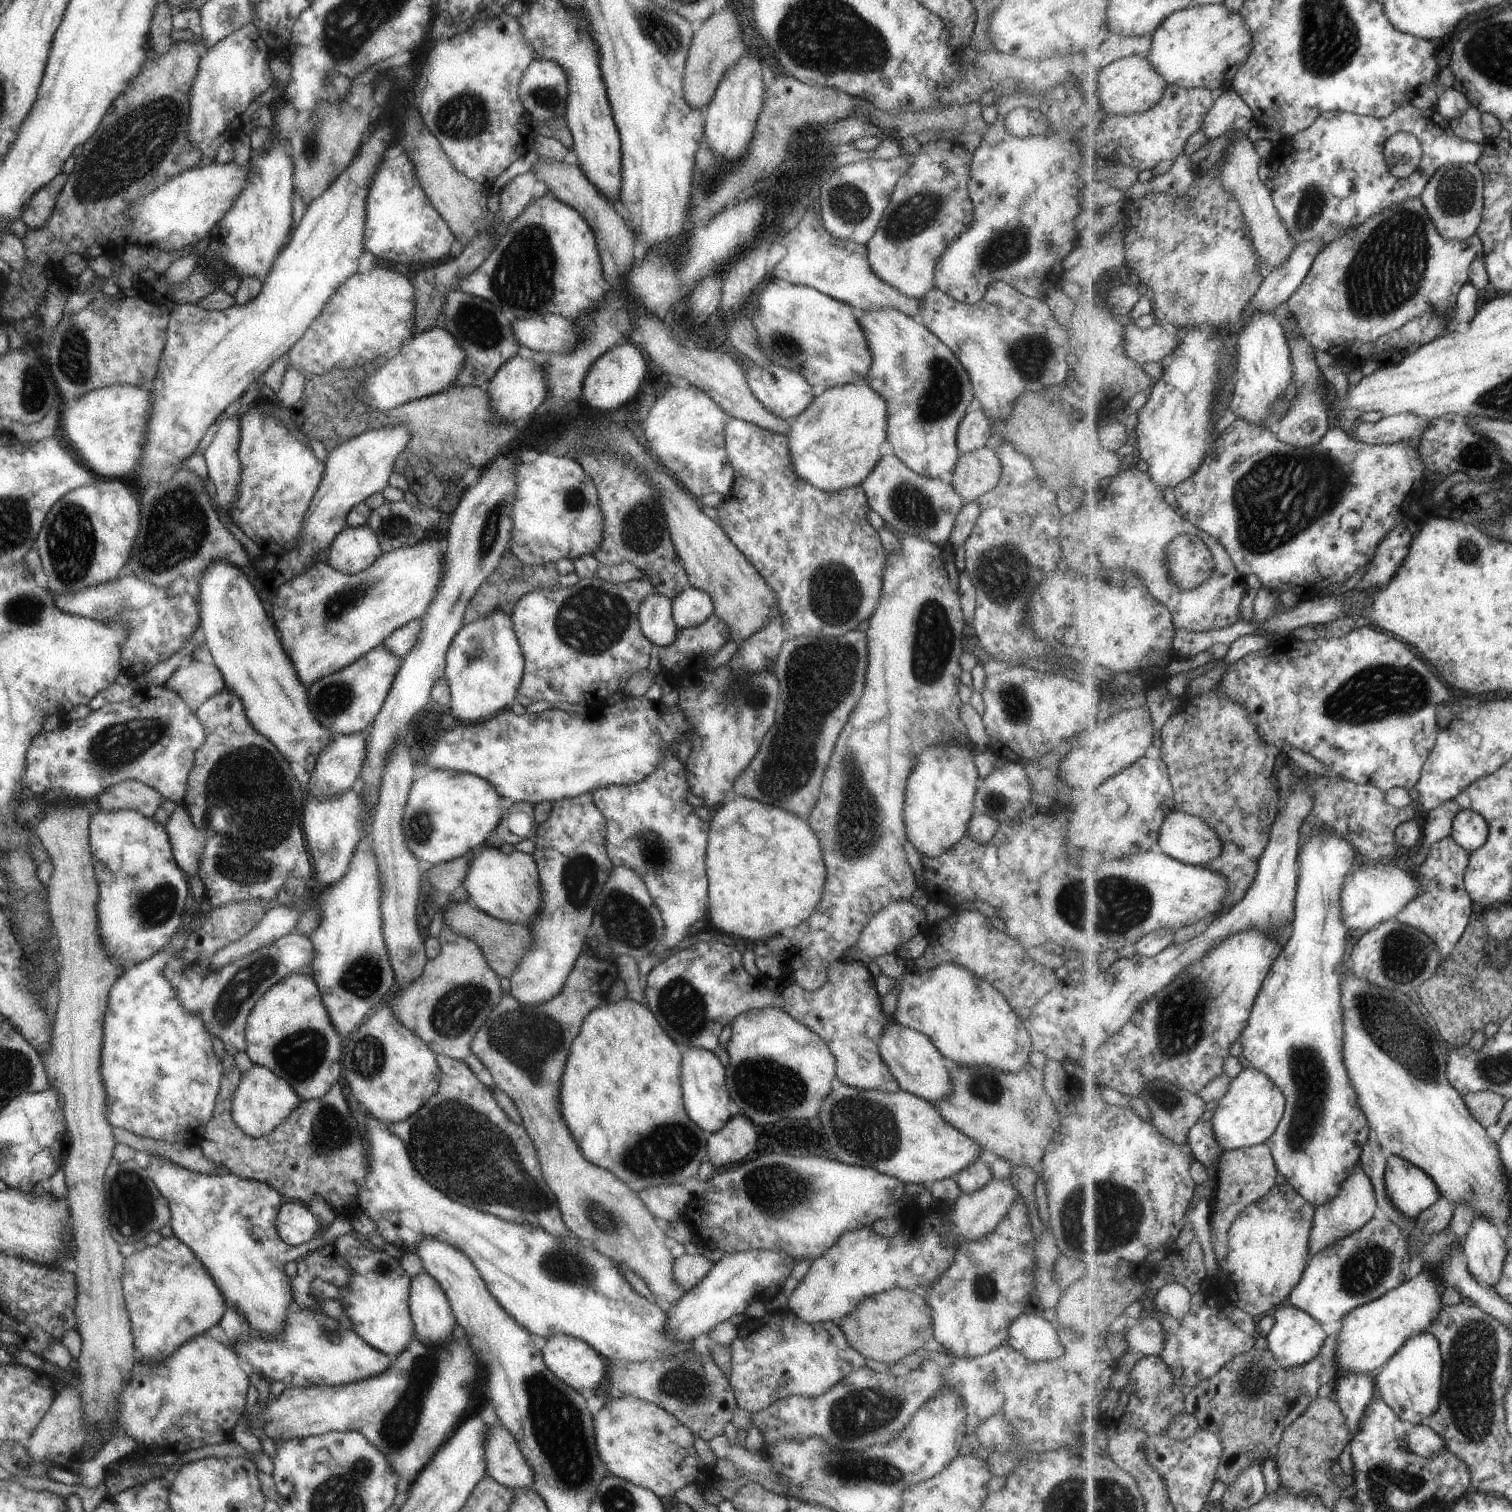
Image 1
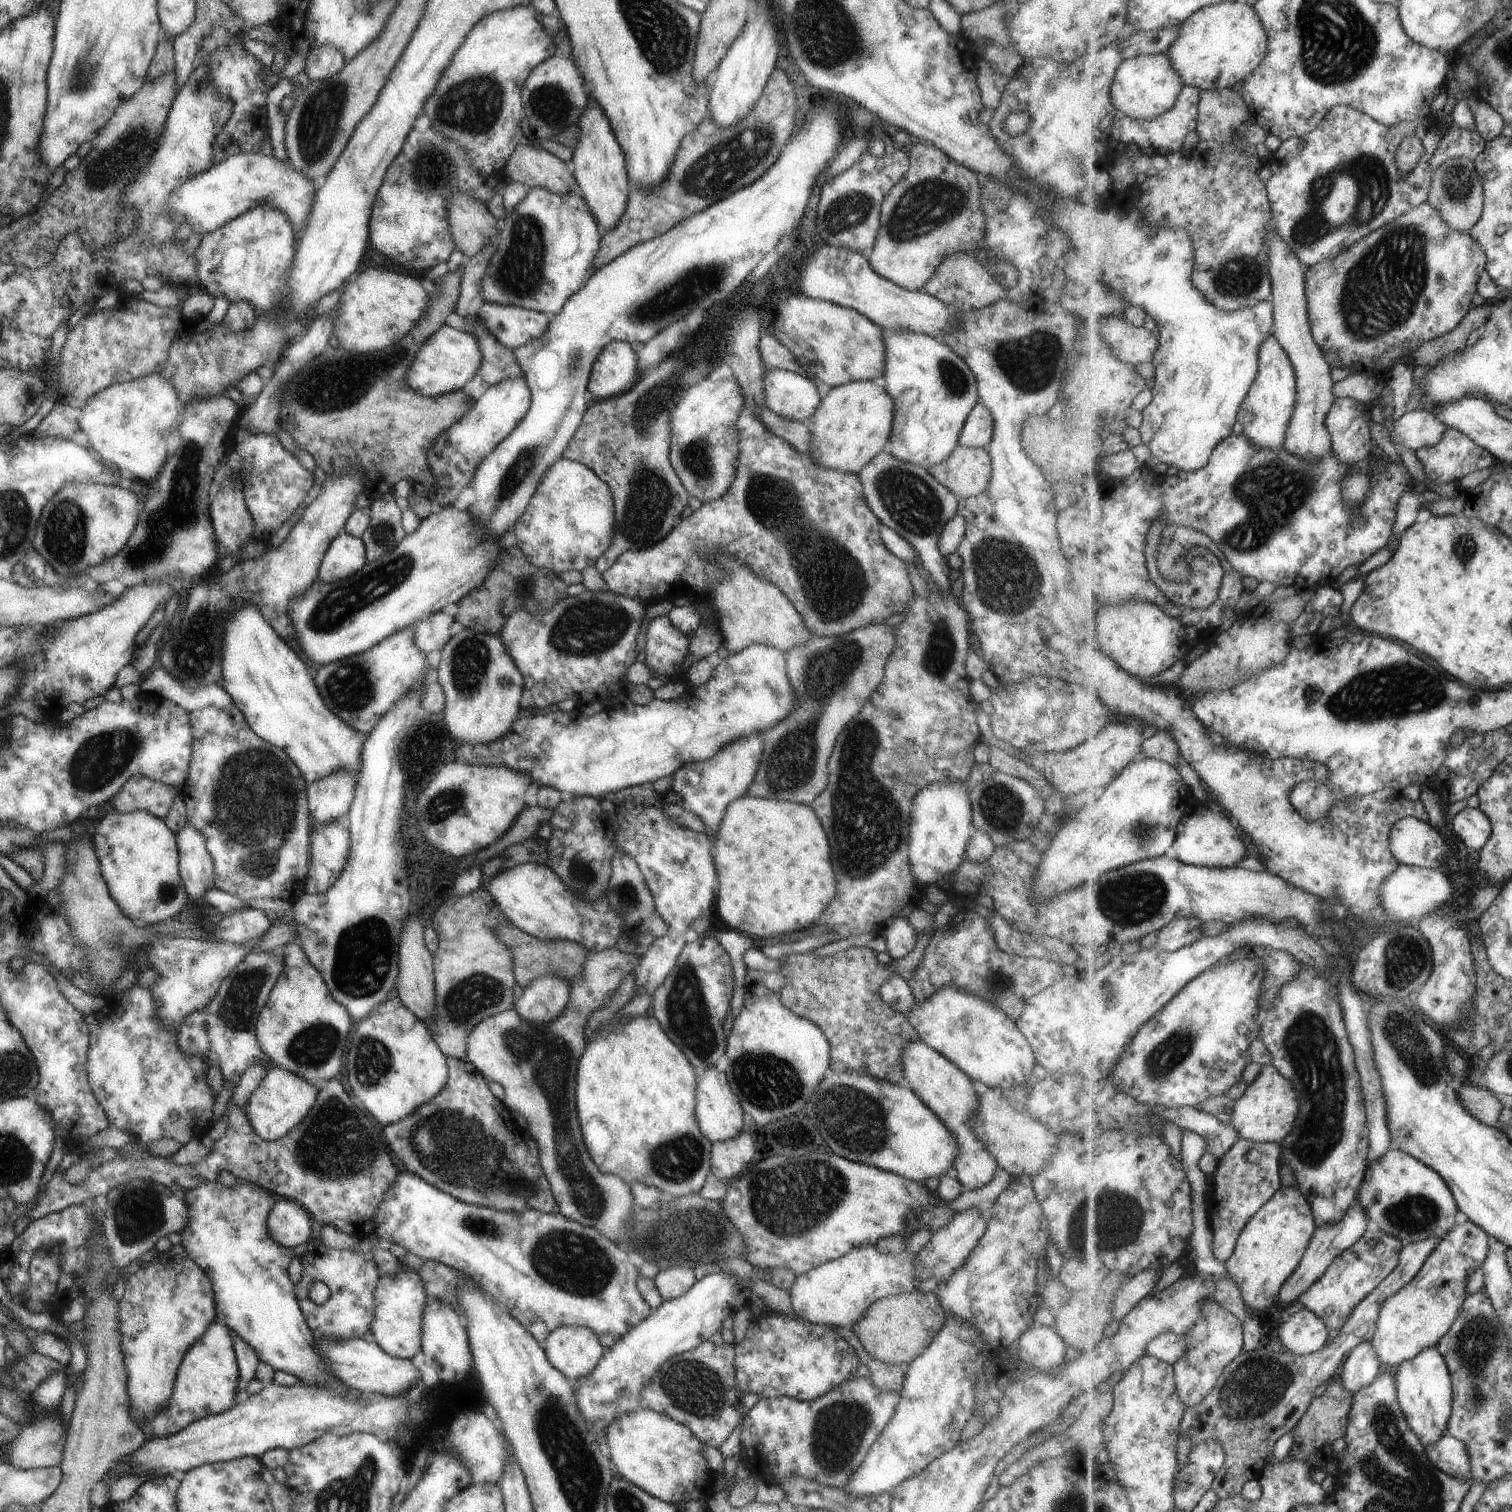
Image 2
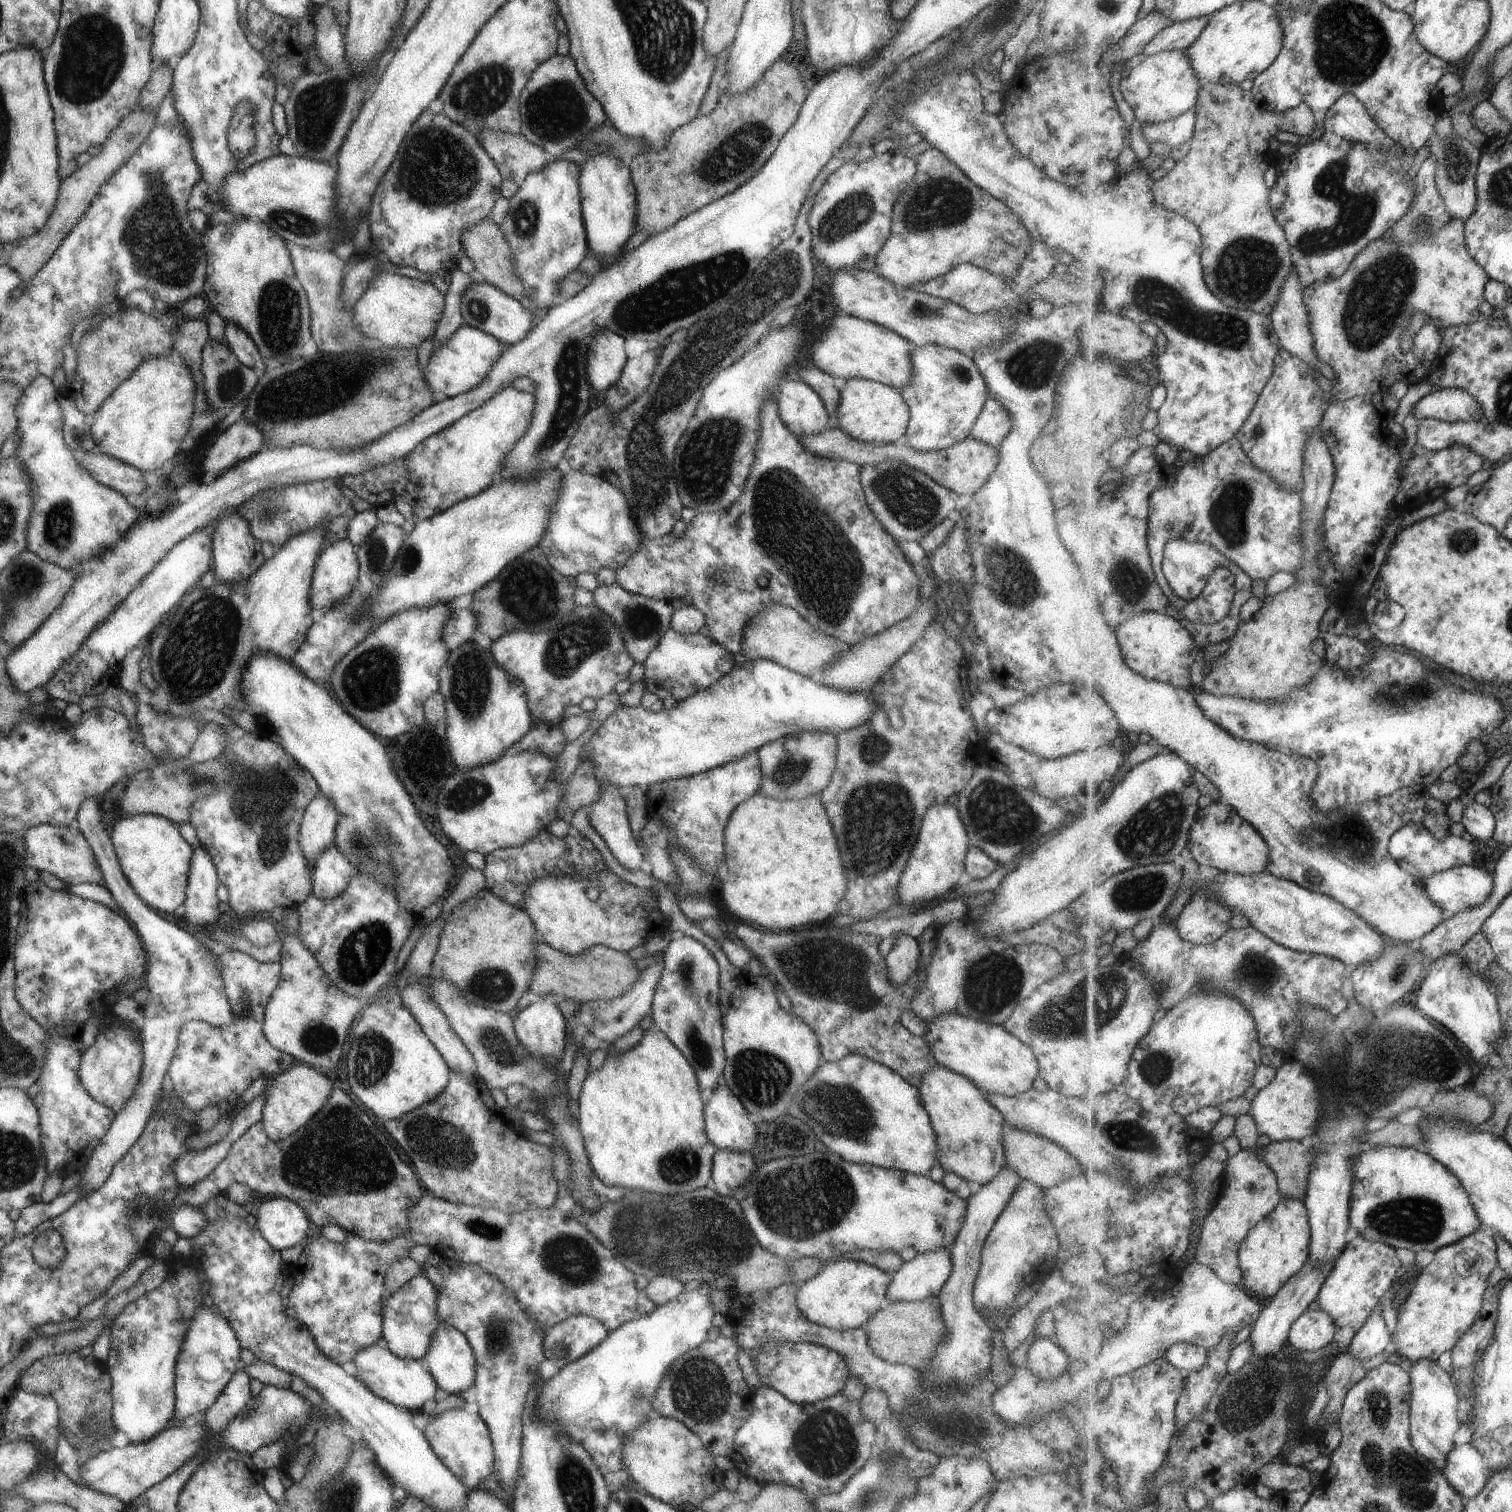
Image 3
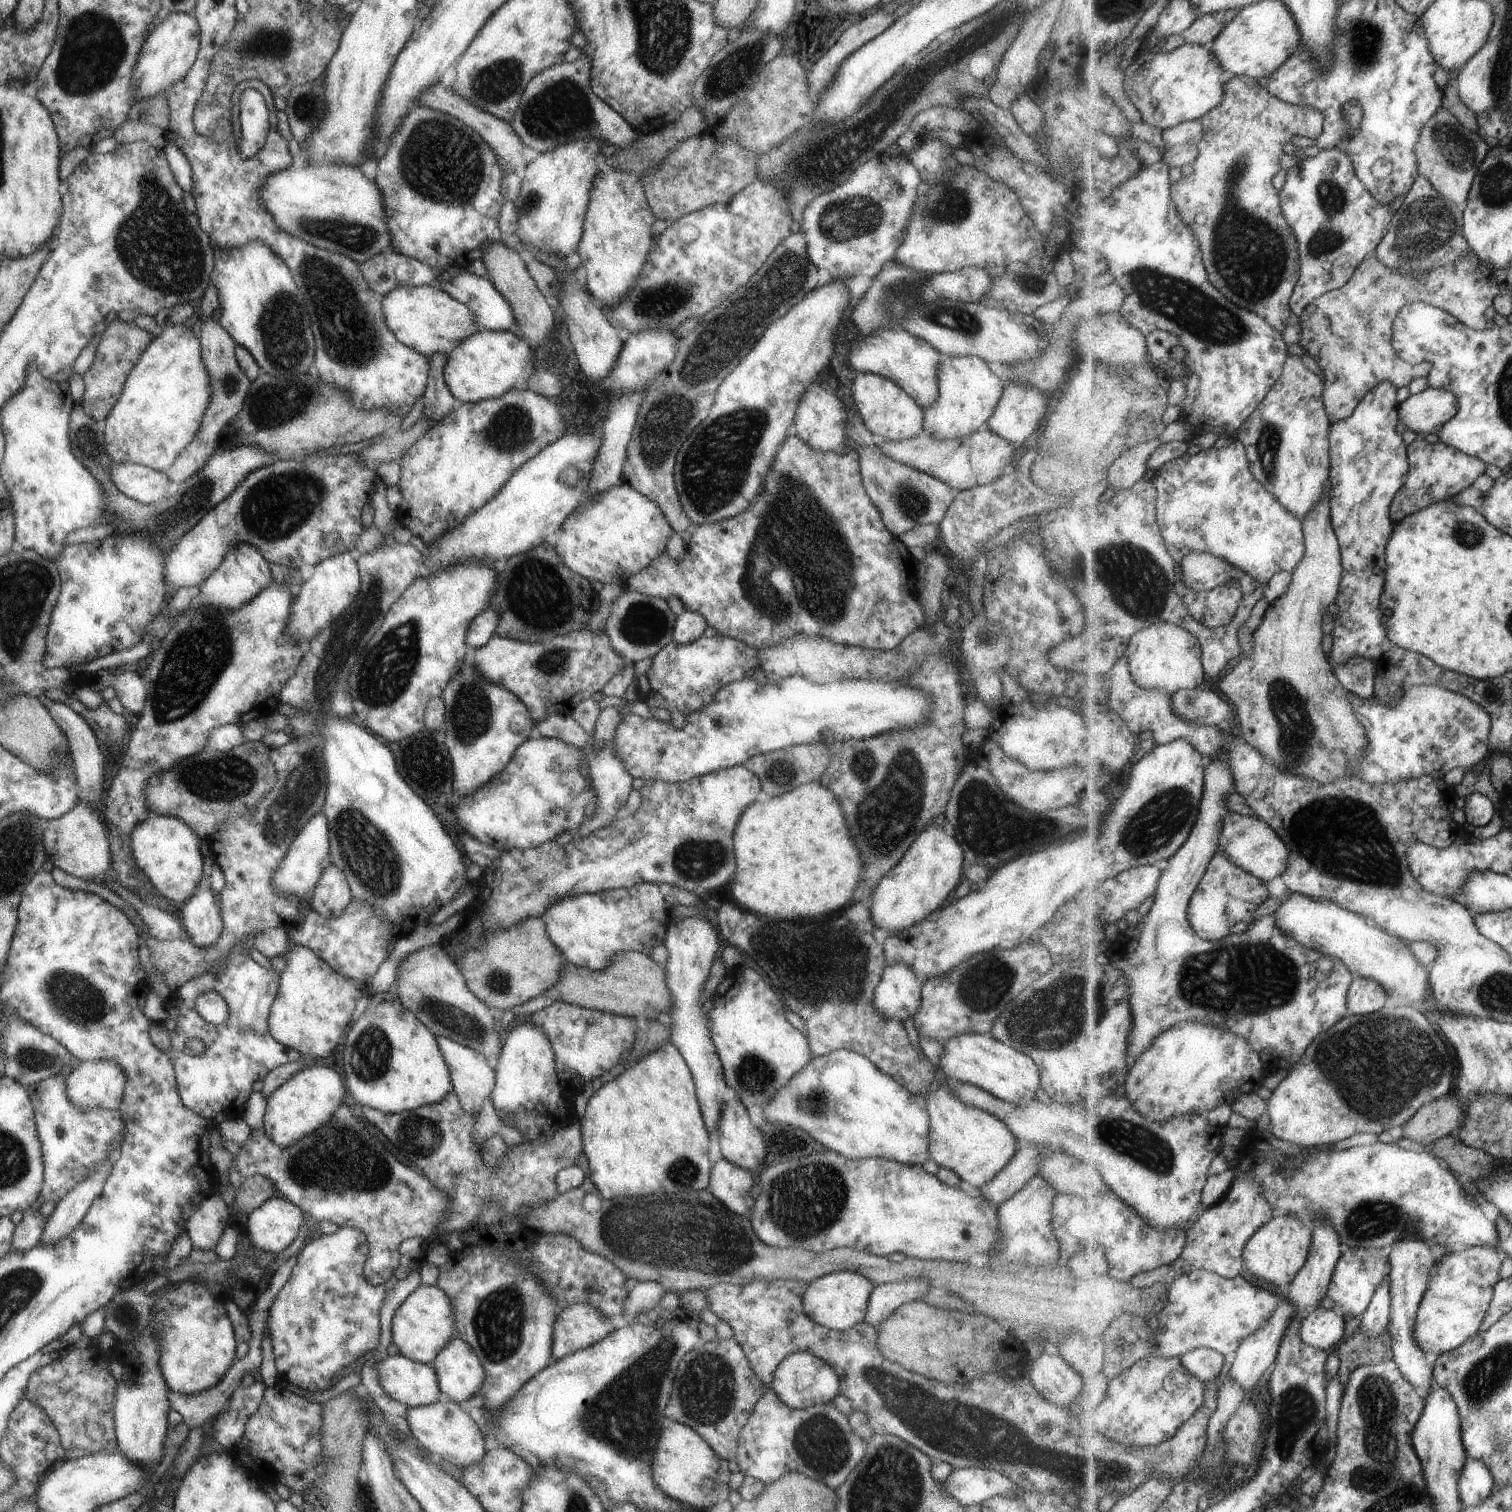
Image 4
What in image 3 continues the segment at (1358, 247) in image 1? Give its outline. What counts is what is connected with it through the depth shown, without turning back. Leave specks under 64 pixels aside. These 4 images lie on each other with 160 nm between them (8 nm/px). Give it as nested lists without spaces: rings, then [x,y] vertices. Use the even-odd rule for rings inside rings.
[[[1453,219],[1451,224],[1445,228],[1441,228],[1432,233],[1432,236],[1425,241],[1417,241],[1413,244],[1400,243],[1392,237],[1392,232],[1387,231],[1383,238],[1370,244],[1358,258],[1351,263],[1350,270],[1346,272],[1339,280],[1330,280],[1328,283],[1315,283],[1304,290],[1304,301],[1306,309],[1310,316],[1310,327],[1315,337],[1314,347],[1317,351],[1318,358],[1326,362],[1332,367],[1334,377],[1332,378],[1332,399],[1329,403],[1344,401],[1363,395],[1372,395],[1379,391],[1390,389],[1396,382],[1403,381],[1404,383],[1417,384],[1417,381],[1425,380],[1429,371],[1433,368],[1435,359],[1437,358],[1440,346],[1442,345],[1442,328],[1452,327],[1457,325],[1468,325],[1478,321],[1481,316],[1481,304],[1486,300],[1486,284],[1491,278],[1486,269],[1475,260],[1475,257],[1470,253],[1470,249],[1466,245],[1466,230],[1465,221],[1461,219]],[[1423,310],[1432,320],[1425,324],[1423,328],[1414,336],[1413,347],[1408,352],[1403,352],[1401,348],[1401,338],[1407,323],[1414,315],[1415,311]]]

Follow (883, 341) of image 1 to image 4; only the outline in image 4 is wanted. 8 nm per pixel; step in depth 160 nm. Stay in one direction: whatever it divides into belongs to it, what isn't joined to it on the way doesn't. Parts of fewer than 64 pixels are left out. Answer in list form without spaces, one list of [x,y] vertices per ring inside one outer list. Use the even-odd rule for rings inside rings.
[[[941,355],[938,366],[938,395],[923,411],[923,432],[934,439],[956,439],[976,431],[993,414],[1001,398],[1005,383],[977,357]]]

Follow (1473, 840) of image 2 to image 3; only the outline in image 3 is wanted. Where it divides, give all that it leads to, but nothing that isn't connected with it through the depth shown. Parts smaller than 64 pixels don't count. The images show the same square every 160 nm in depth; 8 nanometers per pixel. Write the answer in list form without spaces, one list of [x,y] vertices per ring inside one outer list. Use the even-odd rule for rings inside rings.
[[[1473,801],[1465,806],[1461,823],[1469,837],[1485,841],[1494,836],[1496,816],[1490,806]]]

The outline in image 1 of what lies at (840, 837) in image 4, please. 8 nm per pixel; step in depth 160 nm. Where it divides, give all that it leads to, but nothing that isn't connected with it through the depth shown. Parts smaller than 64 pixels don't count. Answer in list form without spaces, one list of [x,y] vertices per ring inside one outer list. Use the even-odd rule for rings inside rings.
[[[730,796],[711,810],[708,820],[708,841],[704,871],[709,890],[706,923],[720,933],[739,936],[743,940],[761,943],[765,938],[787,933],[801,924],[820,901],[826,870],[821,862],[818,838],[806,819],[775,805],[766,805],[742,796]]]

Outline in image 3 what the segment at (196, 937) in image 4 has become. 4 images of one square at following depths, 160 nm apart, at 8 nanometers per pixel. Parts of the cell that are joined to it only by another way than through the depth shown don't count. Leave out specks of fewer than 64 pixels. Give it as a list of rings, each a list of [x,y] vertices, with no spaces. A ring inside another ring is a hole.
[[[201,848],[193,849],[184,890],[184,917],[189,924],[215,927],[220,916],[216,890],[218,878],[211,857]]]

